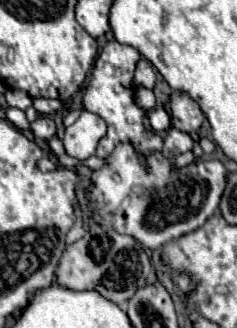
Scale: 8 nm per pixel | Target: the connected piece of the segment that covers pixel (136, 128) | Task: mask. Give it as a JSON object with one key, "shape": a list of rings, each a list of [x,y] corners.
{"shape":[[[109,42],[95,60],[93,76],[91,76],[89,88],[85,90],[85,96],[83,96],[83,108],[99,114],[109,126],[107,136],[99,142],[99,148],[97,148],[99,158],[107,158],[109,154],[113,154],[113,150],[121,142],[131,142],[141,158],[149,158],[155,151],[162,150],[163,139],[145,126],[145,122],[143,122],[145,112],[141,108],[137,108],[133,102],[133,92],[135,92],[133,90],[133,68],[139,58],[141,56],[135,48],[119,44],[119,42]]]}

